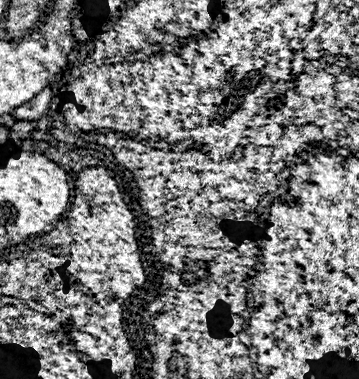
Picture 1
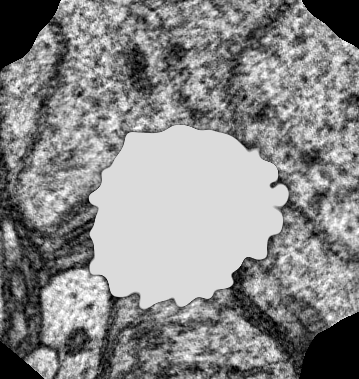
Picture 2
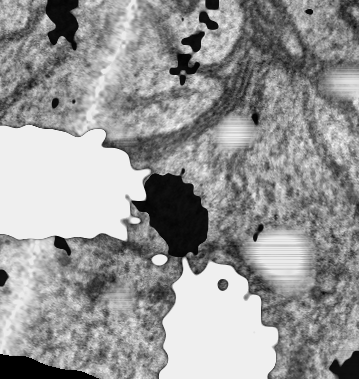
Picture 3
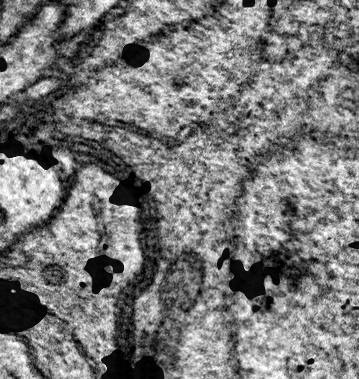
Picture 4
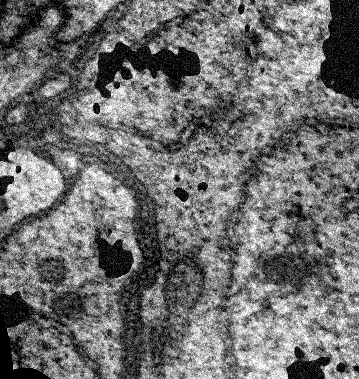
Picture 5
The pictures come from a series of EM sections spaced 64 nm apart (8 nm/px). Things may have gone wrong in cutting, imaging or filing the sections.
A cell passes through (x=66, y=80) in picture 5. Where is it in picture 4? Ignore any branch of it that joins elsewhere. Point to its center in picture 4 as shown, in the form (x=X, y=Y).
(x=40, y=90)

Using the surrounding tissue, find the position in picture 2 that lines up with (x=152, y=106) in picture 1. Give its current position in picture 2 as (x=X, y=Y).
(x=95, y=153)

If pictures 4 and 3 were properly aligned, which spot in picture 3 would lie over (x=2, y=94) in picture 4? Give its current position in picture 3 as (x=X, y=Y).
(x=293, y=10)

